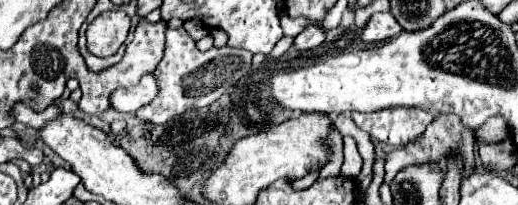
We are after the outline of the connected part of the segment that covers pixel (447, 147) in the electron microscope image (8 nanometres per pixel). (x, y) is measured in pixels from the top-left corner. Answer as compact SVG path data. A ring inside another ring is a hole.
M441 113L429 127L427 131L413 139L411 143L407 143L405 147L399 147L399 149L393 149L391 153L387 153L385 157L385 183L391 183L391 179L397 175L397 171L401 171L403 167L407 165L415 165L415 163L445 163L443 157L447 153L453 153L453 151L461 151L465 155L465 171L463 175L467 175L467 171L473 171L475 167L475 129L467 127L461 123L461 119L453 113Z

